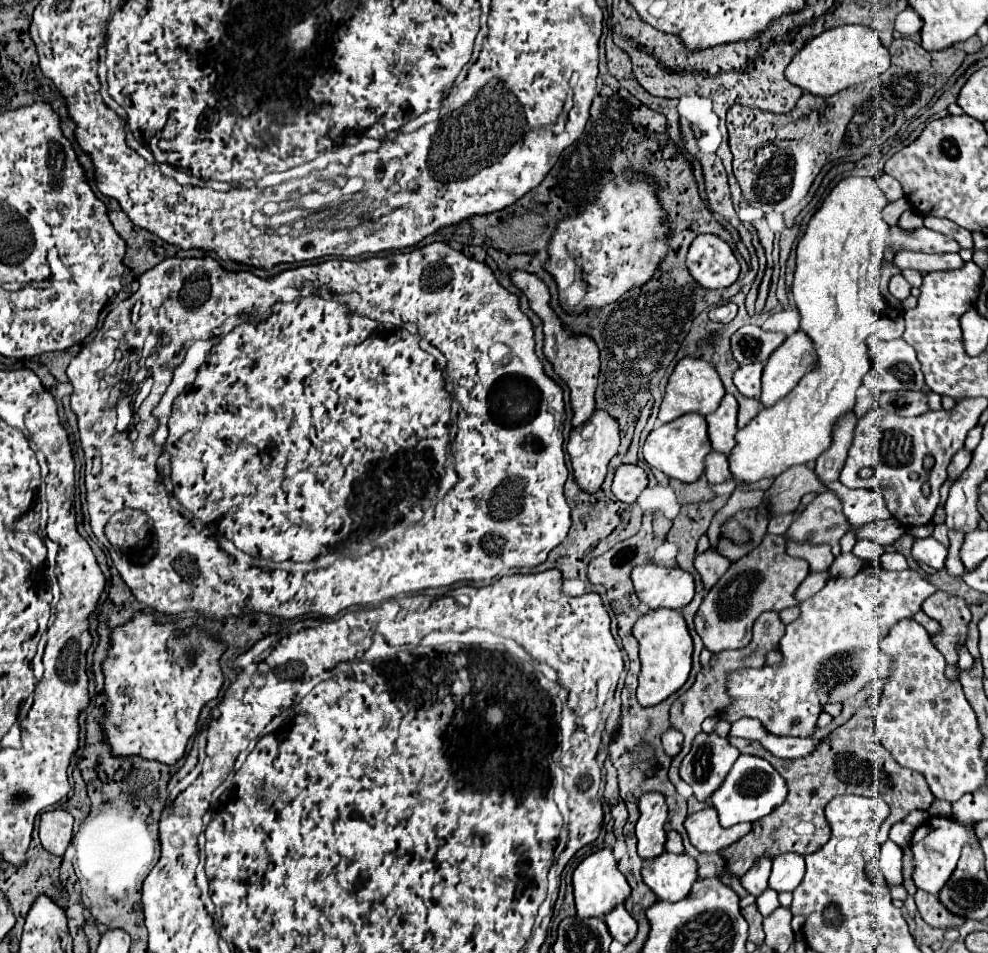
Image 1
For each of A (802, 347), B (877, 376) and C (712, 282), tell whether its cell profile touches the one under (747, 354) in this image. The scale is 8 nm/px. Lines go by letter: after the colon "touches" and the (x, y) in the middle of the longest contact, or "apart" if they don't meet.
A: touches (774, 349)
B: apart
C: apart

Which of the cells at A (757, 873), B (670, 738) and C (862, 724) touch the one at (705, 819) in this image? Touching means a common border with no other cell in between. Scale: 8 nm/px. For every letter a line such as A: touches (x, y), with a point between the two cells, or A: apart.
A: apart
B: apart
C: touches (738, 839)

